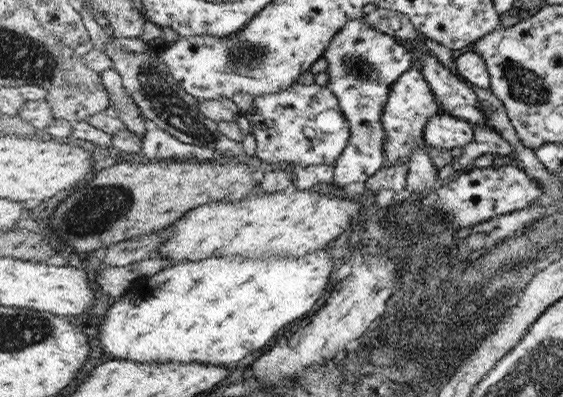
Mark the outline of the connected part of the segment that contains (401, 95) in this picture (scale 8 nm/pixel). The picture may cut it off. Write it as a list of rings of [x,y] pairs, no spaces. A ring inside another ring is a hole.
[[[415,63],[401,75],[396,85],[392,87],[392,93],[390,93],[388,102],[385,103],[384,113],[381,115],[382,129],[385,131],[385,138],[383,139],[385,167],[391,167],[399,159],[405,159],[409,163],[411,154],[425,143],[426,122],[433,115],[438,114],[440,109],[441,106],[437,102],[436,96],[433,95],[424,72],[422,72],[420,65]]]

